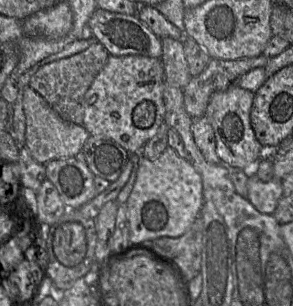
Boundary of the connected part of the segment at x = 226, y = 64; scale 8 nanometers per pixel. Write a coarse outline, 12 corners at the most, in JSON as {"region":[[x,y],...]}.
{"region":[[211,58],[183,88],[187,113],[203,117],[211,95],[270,58]]}

